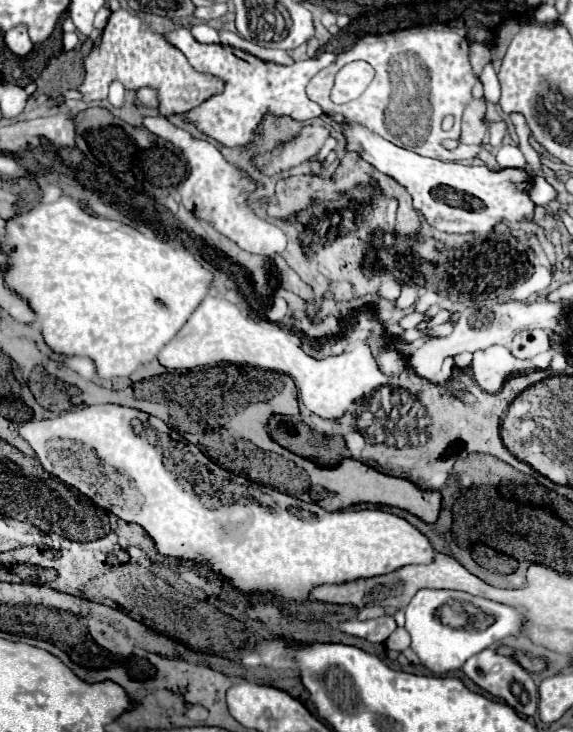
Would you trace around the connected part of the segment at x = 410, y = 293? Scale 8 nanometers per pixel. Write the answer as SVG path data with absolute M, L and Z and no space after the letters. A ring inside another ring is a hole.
M405 287L405 289L401 291L401 295L397 297L397 301L395 301L395 307L397 307L397 309L407 309L407 307L411 307L411 305L415 303L415 299L417 299L415 289L413 289L413 287Z

